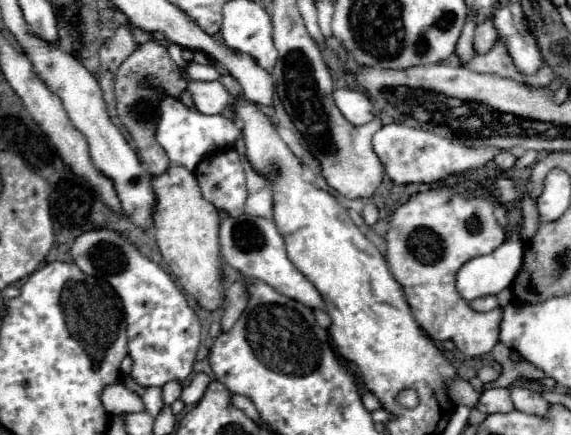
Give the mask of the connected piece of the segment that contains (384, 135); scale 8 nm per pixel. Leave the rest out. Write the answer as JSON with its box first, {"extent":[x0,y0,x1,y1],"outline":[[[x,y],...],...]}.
{"extent":[373,123,501,183],"outline":[[[399,123],[383,125],[373,135],[373,151],[377,153],[379,161],[387,167],[387,173],[393,183],[437,183],[447,179],[455,173],[477,169],[491,161],[501,149],[471,149],[463,145],[453,145],[449,139],[443,139],[431,131],[405,127]]]}

